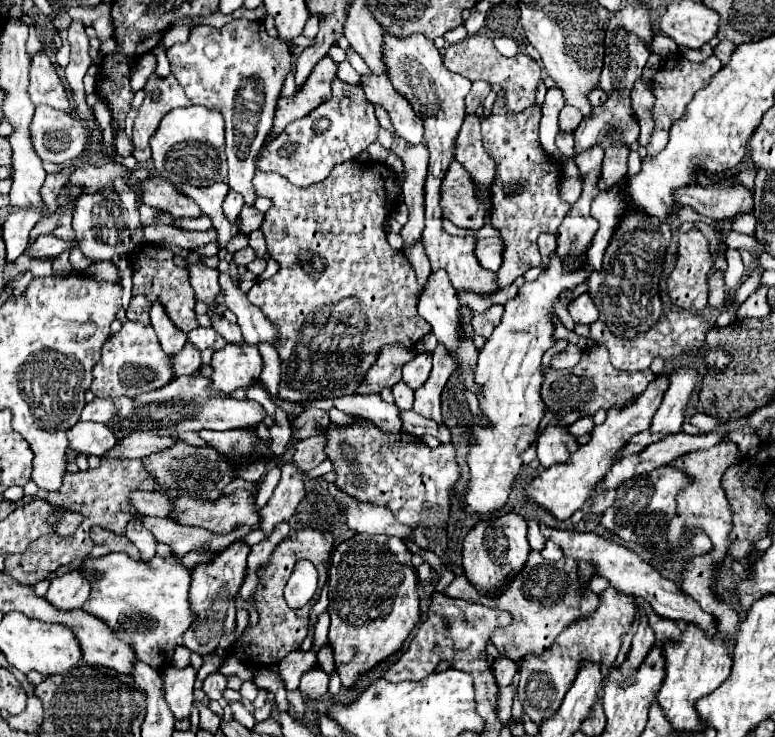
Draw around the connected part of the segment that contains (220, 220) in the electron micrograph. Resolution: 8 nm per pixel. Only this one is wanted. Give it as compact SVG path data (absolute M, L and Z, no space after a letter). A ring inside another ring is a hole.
M216 183L204 189L198 187L190 187L190 185L178 185L178 189L192 197L203 213L206 213L212 221L212 225L218 231L218 242L220 247L226 246L231 239L231 225L225 217L222 209L222 204L226 193L228 193L228 185L226 183Z

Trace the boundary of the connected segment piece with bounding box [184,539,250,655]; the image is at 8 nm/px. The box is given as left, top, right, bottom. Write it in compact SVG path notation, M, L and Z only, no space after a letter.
M236 539L224 553L216 555L212 563L194 567L192 587L190 587L190 605L198 619L184 633L184 647L188 647L192 653L198 653L198 655L212 653L218 647L218 641L224 633L234 633L234 627L236 627L234 595L240 589L244 579L248 553L250 553L250 545Z

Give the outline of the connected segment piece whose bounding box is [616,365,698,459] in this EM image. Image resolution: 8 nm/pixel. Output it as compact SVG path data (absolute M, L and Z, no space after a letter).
M682 365L676 373L672 373L670 375L670 387L664 393L664 401L654 415L654 423L652 423L650 431L642 431L642 433L630 437L630 441L616 455L616 459L640 453L642 449L646 449L646 445L650 445L654 441L662 441L662 437L666 437L670 433L680 433L682 421L686 415L688 397L694 389L696 379L698 379L698 375L692 367Z

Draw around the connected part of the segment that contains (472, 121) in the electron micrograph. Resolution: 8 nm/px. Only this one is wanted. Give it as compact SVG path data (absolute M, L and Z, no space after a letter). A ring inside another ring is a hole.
M466 115L460 135L456 139L456 161L474 177L478 185L478 195L486 199L490 195L490 185L494 179L492 157L482 147L480 119L476 115Z

